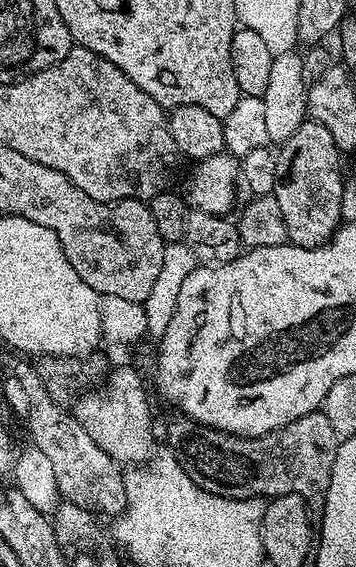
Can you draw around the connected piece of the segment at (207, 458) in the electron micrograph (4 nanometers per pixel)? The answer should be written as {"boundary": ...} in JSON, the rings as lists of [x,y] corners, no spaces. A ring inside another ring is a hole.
{"boundary":[[[323,412],[299,416],[299,420],[291,420],[291,424],[283,424],[271,432],[254,438],[228,434],[184,416],[177,416],[177,419],[166,428],[165,434],[169,437],[168,449],[176,454],[183,472],[187,472],[187,476],[191,476],[191,480],[195,480],[195,484],[199,484],[199,488],[203,488],[215,496],[227,498],[265,496],[261,494],[269,494],[268,496],[279,494],[324,495],[325,489],[329,487],[331,464],[335,460],[339,445],[337,433],[331,428],[331,423]]]}

